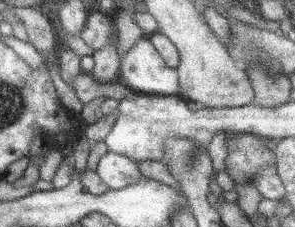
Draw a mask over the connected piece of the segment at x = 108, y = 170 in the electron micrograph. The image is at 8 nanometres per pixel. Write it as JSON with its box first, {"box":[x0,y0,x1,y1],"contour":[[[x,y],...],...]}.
{"box":[96,151,144,190],"contour":[[[108,151],[100,158],[96,172],[111,190],[129,187],[144,178],[135,161],[112,151]]]}

